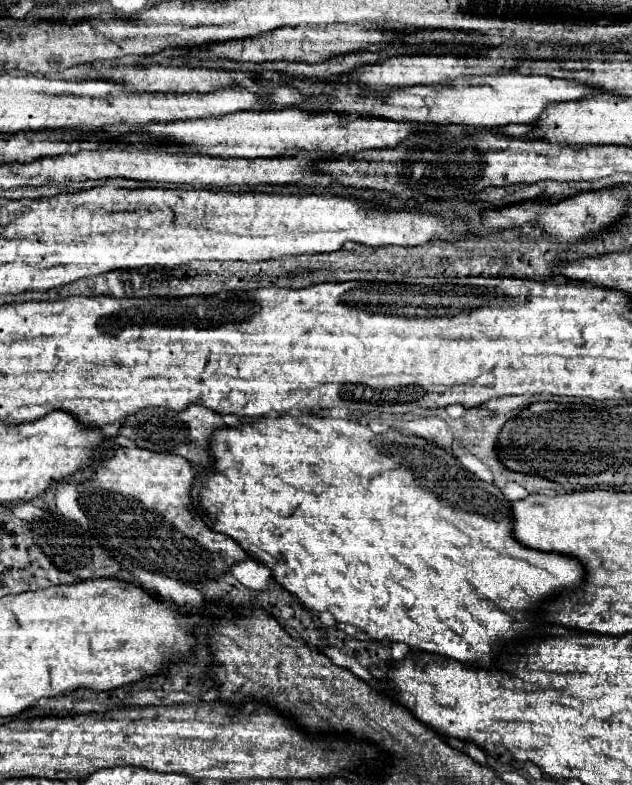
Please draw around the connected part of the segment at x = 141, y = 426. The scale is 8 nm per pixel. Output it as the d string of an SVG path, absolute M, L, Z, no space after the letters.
M188 405L184 411L170 411L170 409L162 409L162 407L150 407L150 409L142 409L130 417L126 417L120 423L118 429L118 437L124 437L128 441L132 441L136 447L144 447L148 451L156 451L156 453L174 453L180 455L184 459L188 459L194 467L208 467L212 457L208 453L208 441L210 441L210 433L214 433L216 427L224 427L222 419L218 417L218 413L202 407L202 405Z

